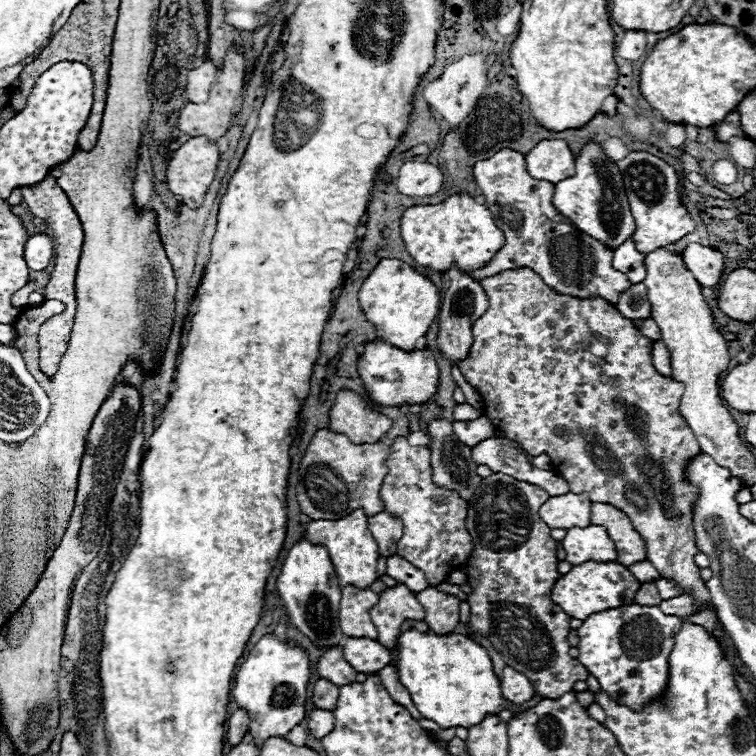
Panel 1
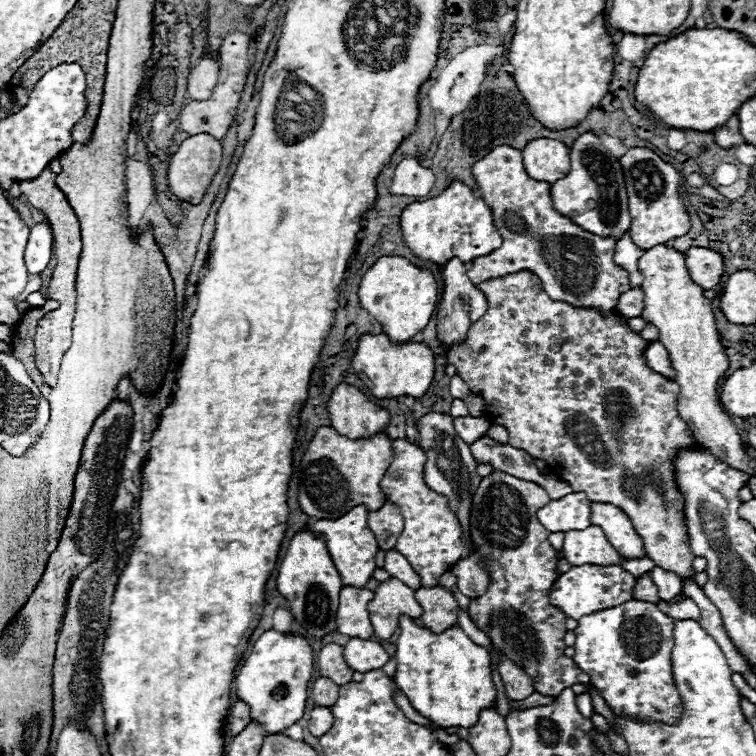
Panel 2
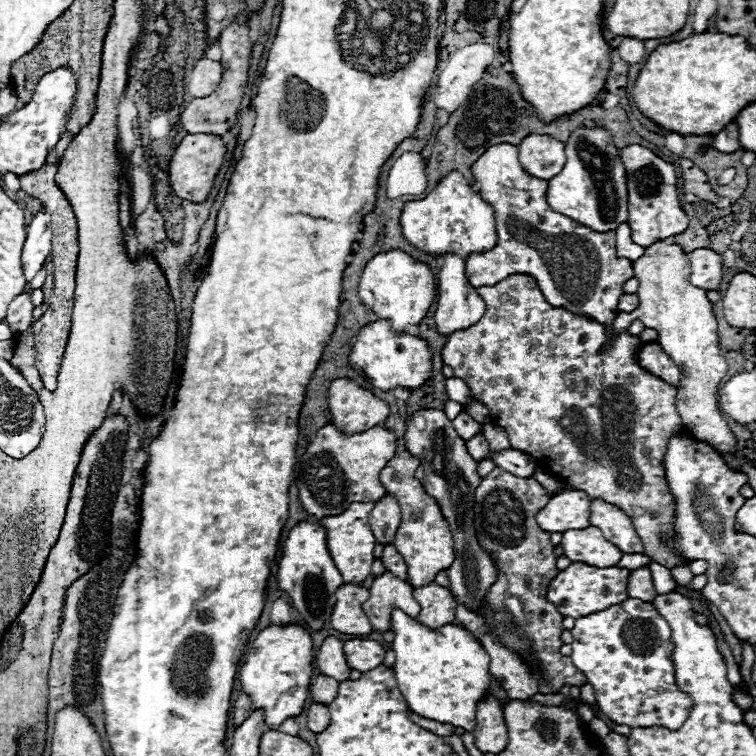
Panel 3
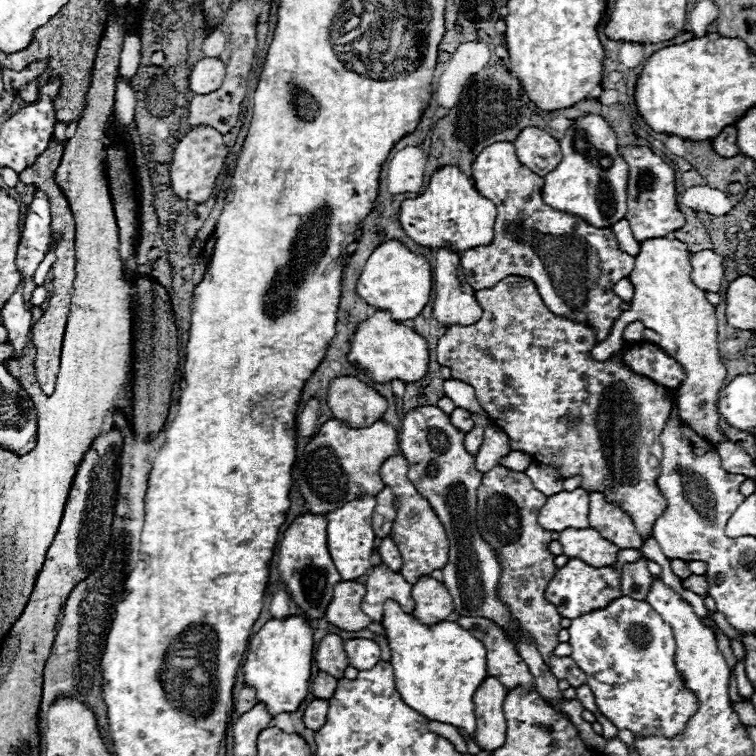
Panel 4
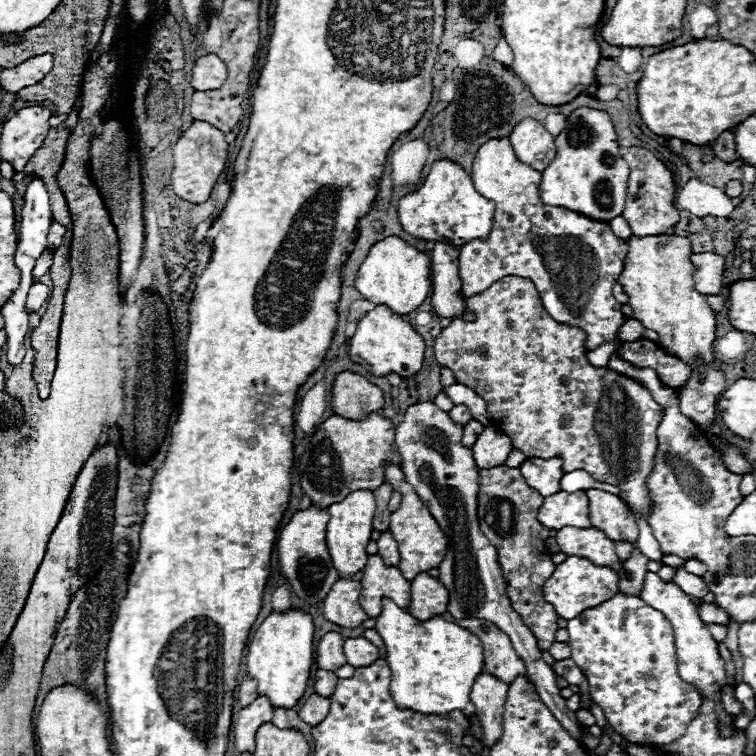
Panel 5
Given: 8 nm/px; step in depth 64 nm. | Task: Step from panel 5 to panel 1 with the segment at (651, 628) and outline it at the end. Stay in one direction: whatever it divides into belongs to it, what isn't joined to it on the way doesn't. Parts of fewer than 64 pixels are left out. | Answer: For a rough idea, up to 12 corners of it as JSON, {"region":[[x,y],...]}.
{"region":[[626,604],[576,630],[578,662],[642,712],[668,688],[682,620]]}

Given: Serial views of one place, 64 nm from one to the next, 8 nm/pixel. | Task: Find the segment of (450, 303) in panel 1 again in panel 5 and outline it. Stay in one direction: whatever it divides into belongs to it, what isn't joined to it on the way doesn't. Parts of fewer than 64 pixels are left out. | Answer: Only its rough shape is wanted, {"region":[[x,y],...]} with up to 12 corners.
{"region":[[434,242],[430,254],[432,308],[454,318],[464,312],[458,294],[458,248]]}

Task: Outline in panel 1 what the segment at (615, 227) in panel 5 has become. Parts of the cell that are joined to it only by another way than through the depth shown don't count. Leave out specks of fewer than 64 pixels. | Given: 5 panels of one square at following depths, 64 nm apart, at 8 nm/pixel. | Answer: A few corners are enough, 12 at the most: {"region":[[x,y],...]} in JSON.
{"region":[[632,240],[614,250],[612,264],[632,284],[646,278],[642,260]]}

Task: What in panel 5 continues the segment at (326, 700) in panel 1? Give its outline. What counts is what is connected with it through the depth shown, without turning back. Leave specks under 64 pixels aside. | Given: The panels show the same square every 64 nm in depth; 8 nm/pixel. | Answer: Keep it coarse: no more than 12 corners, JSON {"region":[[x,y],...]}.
{"region":[[318,668],[314,692],[332,696],[338,676]]}

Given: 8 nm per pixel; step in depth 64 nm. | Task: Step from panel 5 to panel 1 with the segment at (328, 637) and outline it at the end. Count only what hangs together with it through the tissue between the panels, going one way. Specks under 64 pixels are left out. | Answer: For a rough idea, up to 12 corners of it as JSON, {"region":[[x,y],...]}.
{"region":[[340,646],[328,648],[316,664],[320,678],[336,686],[356,682],[356,670]]}

